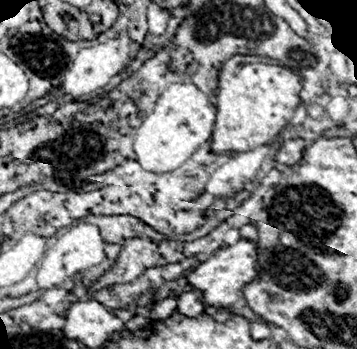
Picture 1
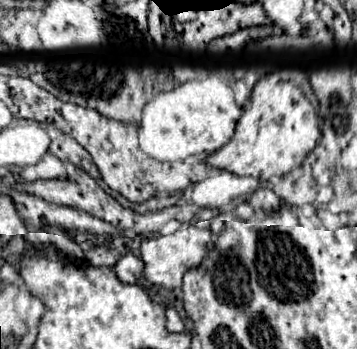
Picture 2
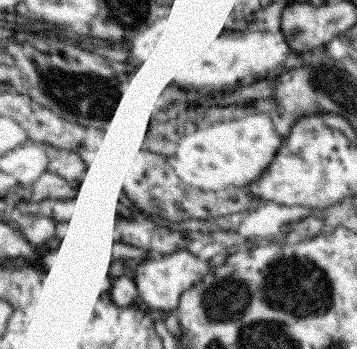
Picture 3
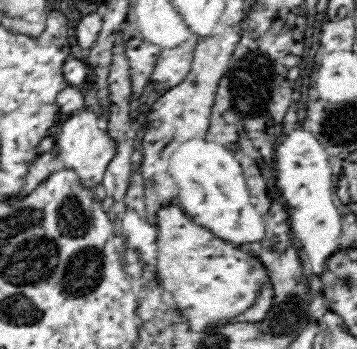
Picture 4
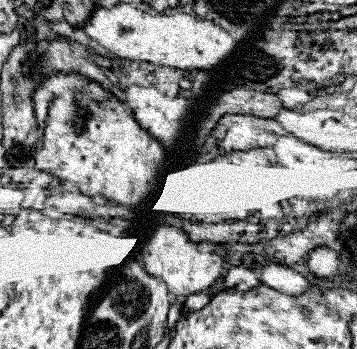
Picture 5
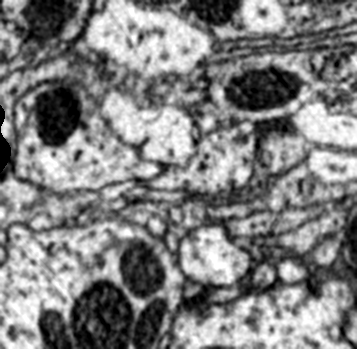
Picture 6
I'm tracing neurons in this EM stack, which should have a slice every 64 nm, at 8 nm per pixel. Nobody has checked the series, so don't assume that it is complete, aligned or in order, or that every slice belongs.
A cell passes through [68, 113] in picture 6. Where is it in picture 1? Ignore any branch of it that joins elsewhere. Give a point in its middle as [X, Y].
[256, 99]

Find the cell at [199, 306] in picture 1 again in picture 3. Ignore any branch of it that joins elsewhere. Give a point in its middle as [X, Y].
[125, 292]

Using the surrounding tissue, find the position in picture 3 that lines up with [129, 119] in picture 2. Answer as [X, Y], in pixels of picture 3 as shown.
[166, 155]

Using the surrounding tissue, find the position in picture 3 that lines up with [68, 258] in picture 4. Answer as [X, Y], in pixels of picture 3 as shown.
[274, 301]

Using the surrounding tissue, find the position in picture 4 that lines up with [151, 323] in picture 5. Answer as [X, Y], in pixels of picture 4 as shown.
[52, 202]

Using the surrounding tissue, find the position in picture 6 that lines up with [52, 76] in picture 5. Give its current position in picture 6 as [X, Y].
[42, 91]

